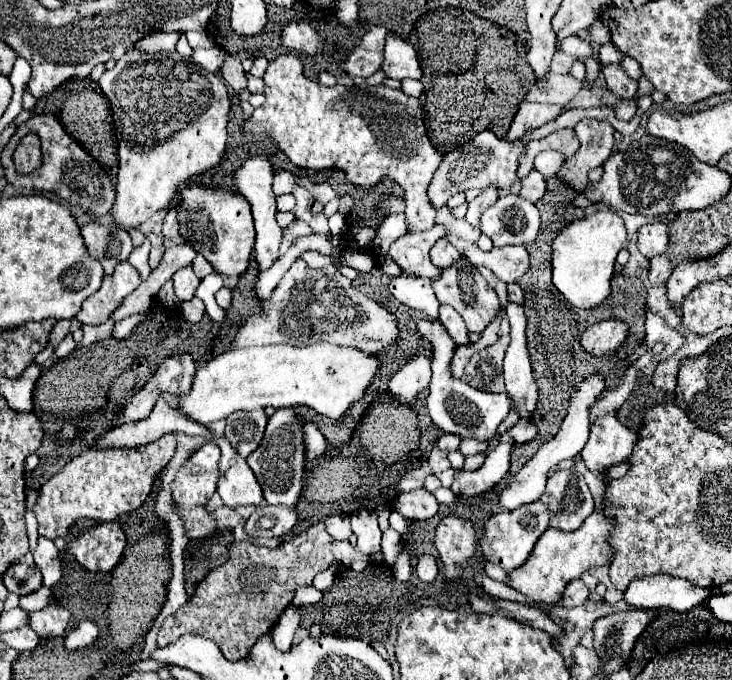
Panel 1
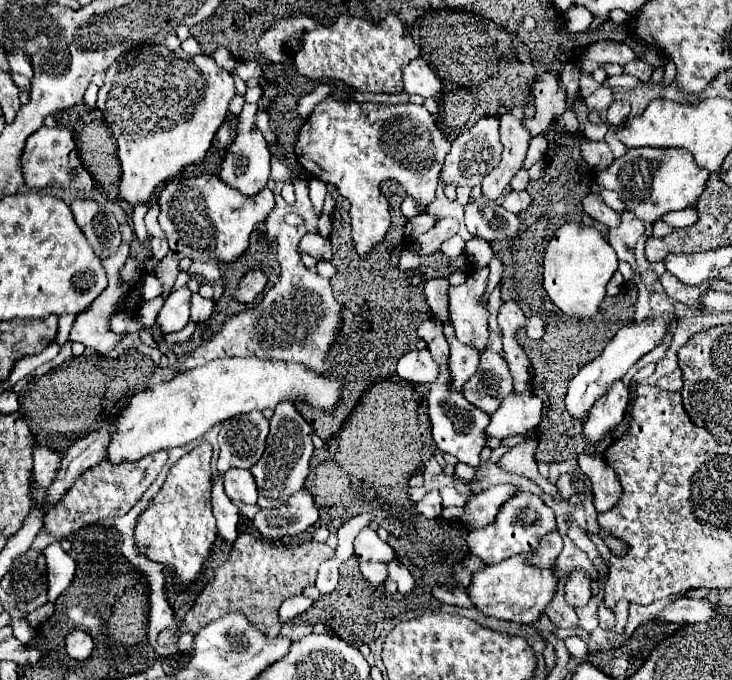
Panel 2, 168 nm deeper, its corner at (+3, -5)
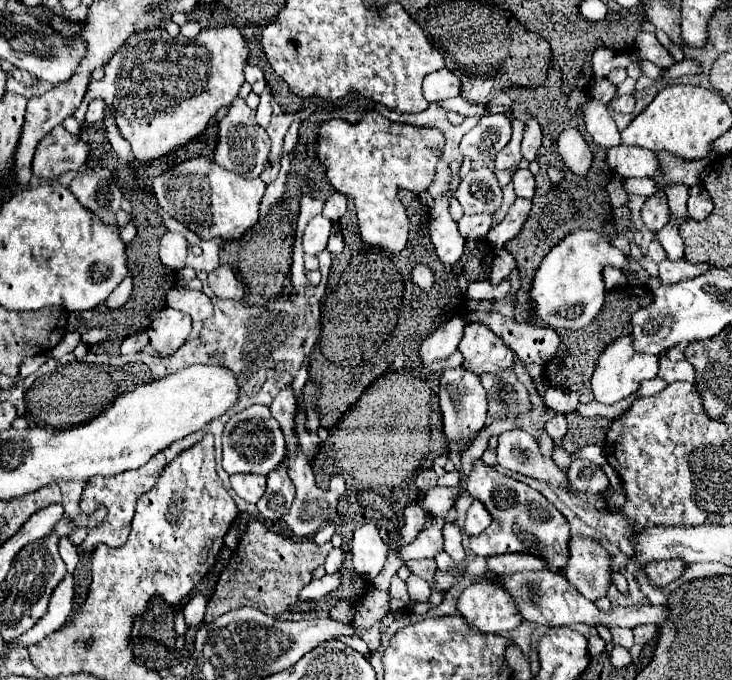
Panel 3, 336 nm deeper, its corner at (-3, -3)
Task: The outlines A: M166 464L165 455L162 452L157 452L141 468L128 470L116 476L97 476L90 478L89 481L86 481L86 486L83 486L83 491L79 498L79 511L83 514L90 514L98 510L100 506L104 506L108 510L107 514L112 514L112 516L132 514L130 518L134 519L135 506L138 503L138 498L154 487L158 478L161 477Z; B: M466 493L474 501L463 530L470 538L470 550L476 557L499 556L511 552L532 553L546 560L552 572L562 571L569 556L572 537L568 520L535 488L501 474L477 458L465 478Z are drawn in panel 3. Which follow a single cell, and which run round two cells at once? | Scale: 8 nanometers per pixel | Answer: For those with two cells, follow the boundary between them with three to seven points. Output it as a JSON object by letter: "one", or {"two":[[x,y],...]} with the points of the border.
{"A":"one","B":{"two":[[474,499],[479,500],[489,511],[491,522],[480,533],[471,537]]}}

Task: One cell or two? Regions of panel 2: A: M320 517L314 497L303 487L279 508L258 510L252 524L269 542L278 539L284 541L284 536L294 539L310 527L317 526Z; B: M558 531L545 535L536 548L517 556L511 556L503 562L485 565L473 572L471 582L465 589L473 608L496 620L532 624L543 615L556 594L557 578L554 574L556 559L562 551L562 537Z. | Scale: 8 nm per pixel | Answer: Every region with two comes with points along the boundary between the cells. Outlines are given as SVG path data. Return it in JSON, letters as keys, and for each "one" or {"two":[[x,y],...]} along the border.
{"A":"one","B":{"two":[[530,552],[526,560],[529,565],[546,568],[553,567]]}}

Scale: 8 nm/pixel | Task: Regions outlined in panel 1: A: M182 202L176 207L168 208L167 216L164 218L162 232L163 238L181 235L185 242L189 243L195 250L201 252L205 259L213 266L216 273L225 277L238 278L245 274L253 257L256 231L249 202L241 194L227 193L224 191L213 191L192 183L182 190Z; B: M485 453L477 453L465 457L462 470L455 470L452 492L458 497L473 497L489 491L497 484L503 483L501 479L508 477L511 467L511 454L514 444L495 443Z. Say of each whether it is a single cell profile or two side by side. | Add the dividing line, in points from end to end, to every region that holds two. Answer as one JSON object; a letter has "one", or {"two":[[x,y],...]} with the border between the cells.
{"A":{"two":[[177,207],[178,221],[180,234]]},"B":{"two":[[487,453],[484,461],[477,468],[470,471],[462,470]]}}

